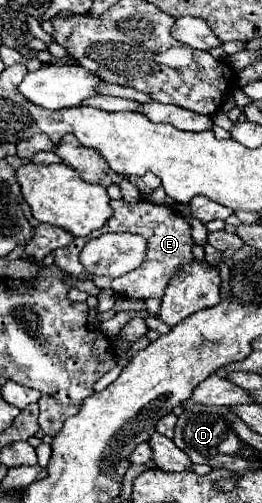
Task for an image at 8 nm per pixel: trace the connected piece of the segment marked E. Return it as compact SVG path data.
M123 199L111 201L109 203L113 209L113 217L105 223L105 227L101 229L105 231L131 231L131 233L139 233L149 241L149 251L147 257L143 261L143 265L139 269L135 269L133 273L127 273L123 277L111 279L111 277L95 277L93 283L99 289L111 289L121 297L137 297L137 299L151 299L151 297L163 297L163 289L167 287L169 279L177 273L177 269L185 263L193 261L193 253L191 247L193 237L191 237L191 227L187 225L187 221L171 207L167 205L155 205L147 199L139 199L137 203L125 203Z

